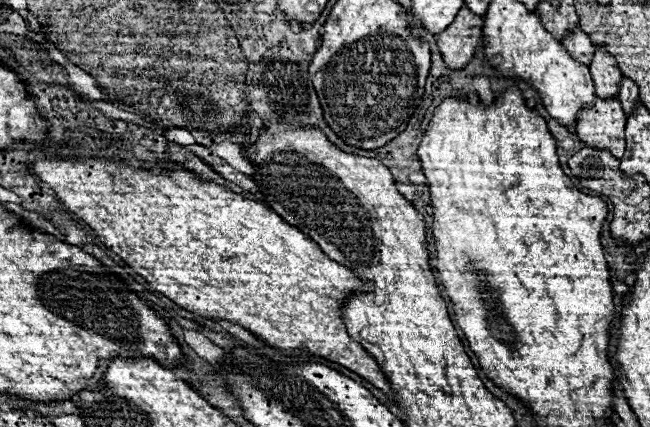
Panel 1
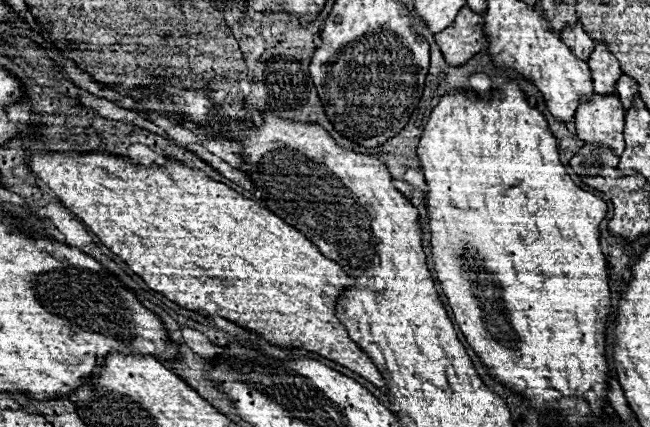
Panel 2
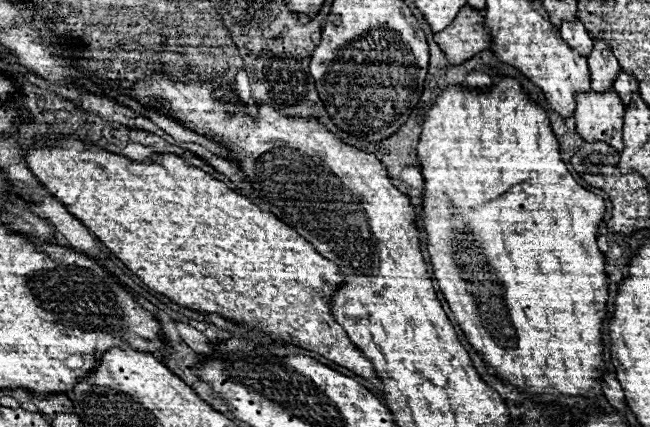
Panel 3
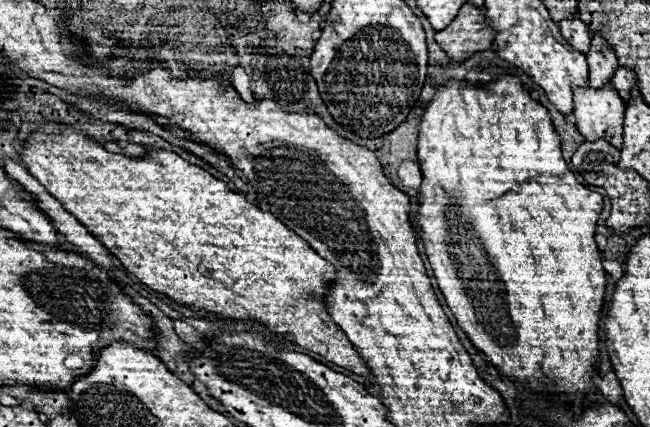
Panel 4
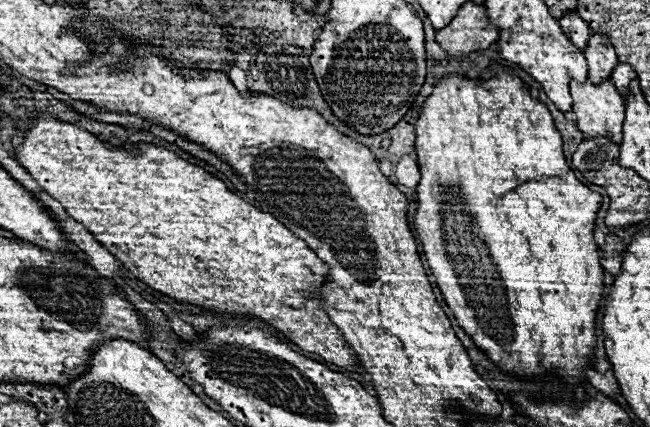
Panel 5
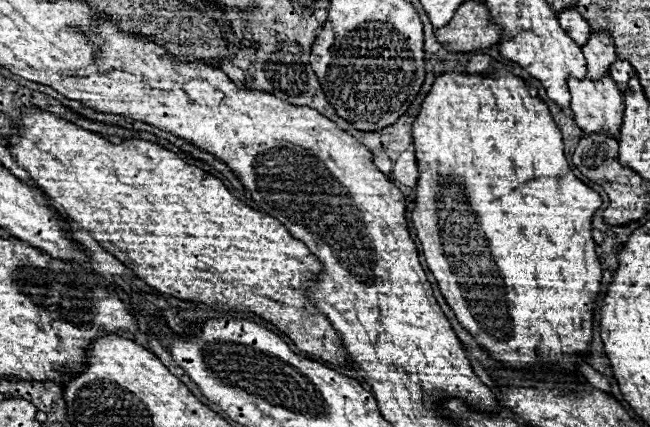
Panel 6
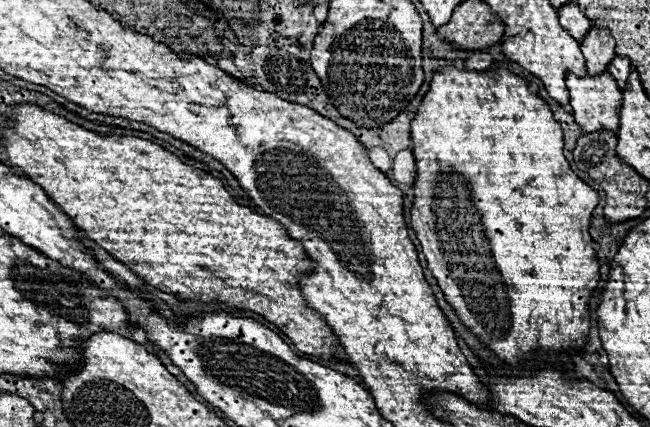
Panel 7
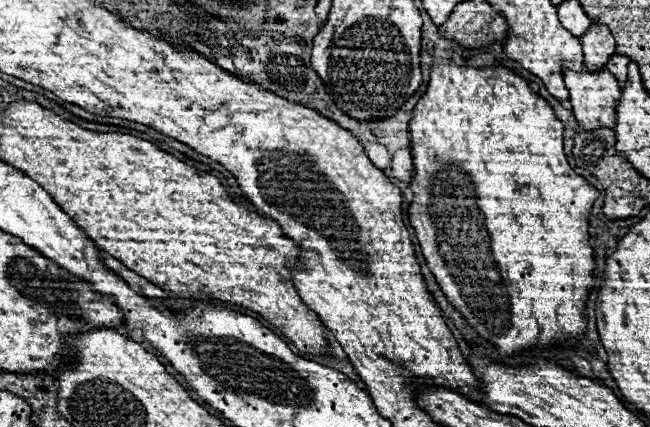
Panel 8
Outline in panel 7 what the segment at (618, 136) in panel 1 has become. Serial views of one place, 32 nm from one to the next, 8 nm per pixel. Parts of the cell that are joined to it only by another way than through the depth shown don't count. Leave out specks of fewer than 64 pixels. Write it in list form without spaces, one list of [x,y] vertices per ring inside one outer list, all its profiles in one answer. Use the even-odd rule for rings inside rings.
[[[608,72],[600,76],[566,76],[570,90],[570,104],[574,118],[584,132],[618,130],[618,110],[622,104],[622,90]]]

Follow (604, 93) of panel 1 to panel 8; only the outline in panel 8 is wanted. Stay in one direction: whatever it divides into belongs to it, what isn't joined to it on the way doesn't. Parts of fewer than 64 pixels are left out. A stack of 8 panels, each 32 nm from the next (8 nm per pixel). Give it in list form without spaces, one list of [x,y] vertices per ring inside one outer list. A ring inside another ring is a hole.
[[[592,24],[582,36],[582,50],[584,50],[584,64],[588,70],[602,70],[608,58],[614,54],[614,38],[610,30],[602,24]]]

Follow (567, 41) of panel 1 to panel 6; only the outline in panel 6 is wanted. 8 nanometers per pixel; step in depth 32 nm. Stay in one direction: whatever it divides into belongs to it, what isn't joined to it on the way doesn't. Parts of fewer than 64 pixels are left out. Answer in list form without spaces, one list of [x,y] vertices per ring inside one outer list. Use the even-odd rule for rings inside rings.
[[[570,6],[570,8],[564,8],[560,12],[560,26],[570,34],[570,38],[576,42],[576,44],[584,44],[590,36],[590,24],[582,18],[582,14],[576,10],[576,6]]]

